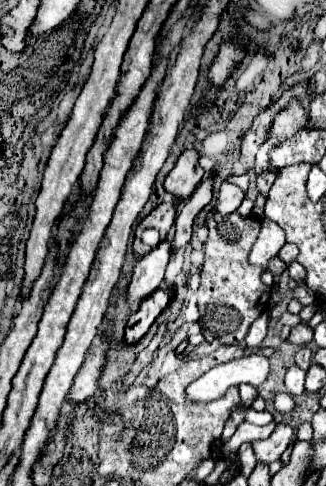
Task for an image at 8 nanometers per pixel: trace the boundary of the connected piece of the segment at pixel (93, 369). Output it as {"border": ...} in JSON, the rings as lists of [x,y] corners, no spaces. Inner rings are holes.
{"border":[[[102,342],[100,346],[90,348],[90,360],[84,362],[84,366],[80,368],[80,372],[74,378],[74,384],[70,388],[70,394],[68,394],[70,402],[82,402],[82,400],[86,400],[88,396],[92,396],[96,392],[100,370],[104,366],[106,348],[108,348],[106,342]]]}

